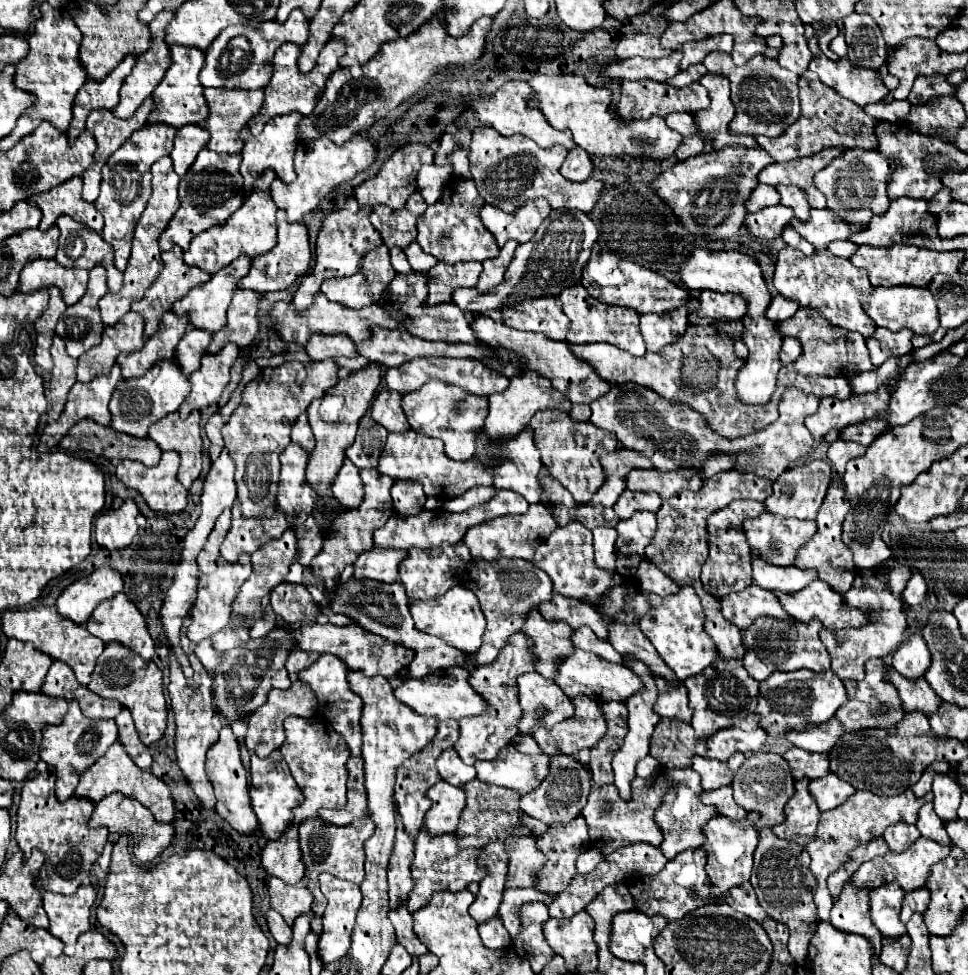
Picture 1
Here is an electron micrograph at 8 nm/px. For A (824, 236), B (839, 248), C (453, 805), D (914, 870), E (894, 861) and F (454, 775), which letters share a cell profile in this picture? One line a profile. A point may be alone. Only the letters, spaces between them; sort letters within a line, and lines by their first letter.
A
B
C
D E
F

